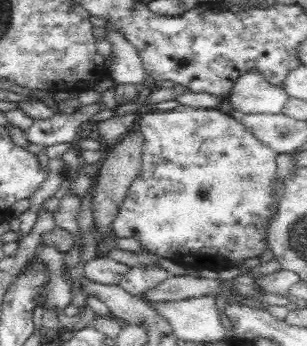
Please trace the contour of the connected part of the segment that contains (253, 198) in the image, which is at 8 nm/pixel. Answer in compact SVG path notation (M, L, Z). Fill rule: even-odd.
M178 104L178 107L172 110L144 114L138 118L136 126L143 133L144 138L140 173L136 175L136 179L133 179L128 194L122 199L122 203L120 203L120 207L117 208L112 223L108 225L108 230L110 230L114 236L118 238L134 237L148 253L161 256L162 258L169 259L184 267L194 268L195 270L209 268L220 271L229 266L236 265L236 263L242 261L244 257L260 256L267 249L267 225L277 208L279 198L274 194L277 151L270 149L270 147L264 145L259 139L256 139L256 137L246 129L245 125L242 125L237 119L234 119L234 116L222 113L222 111L217 108L198 109Z

